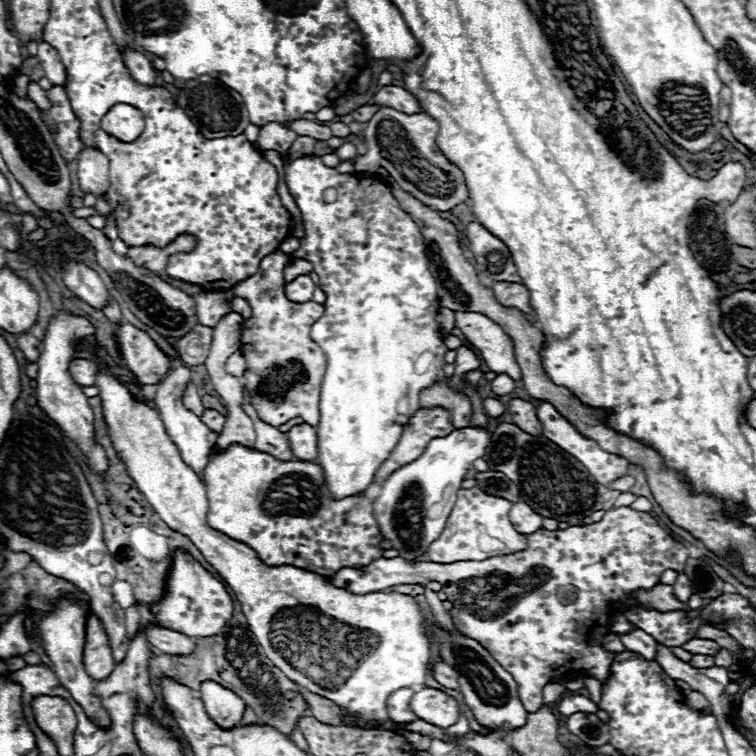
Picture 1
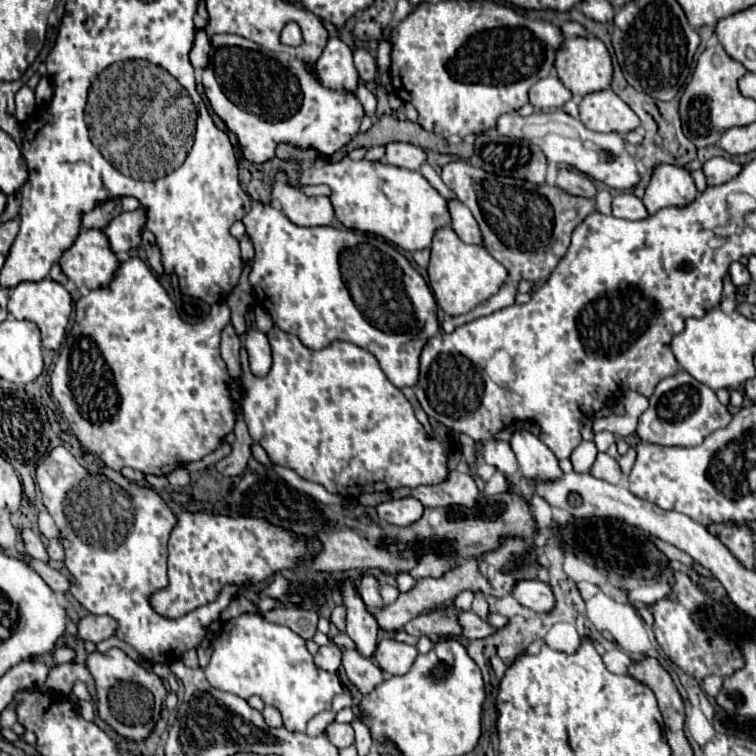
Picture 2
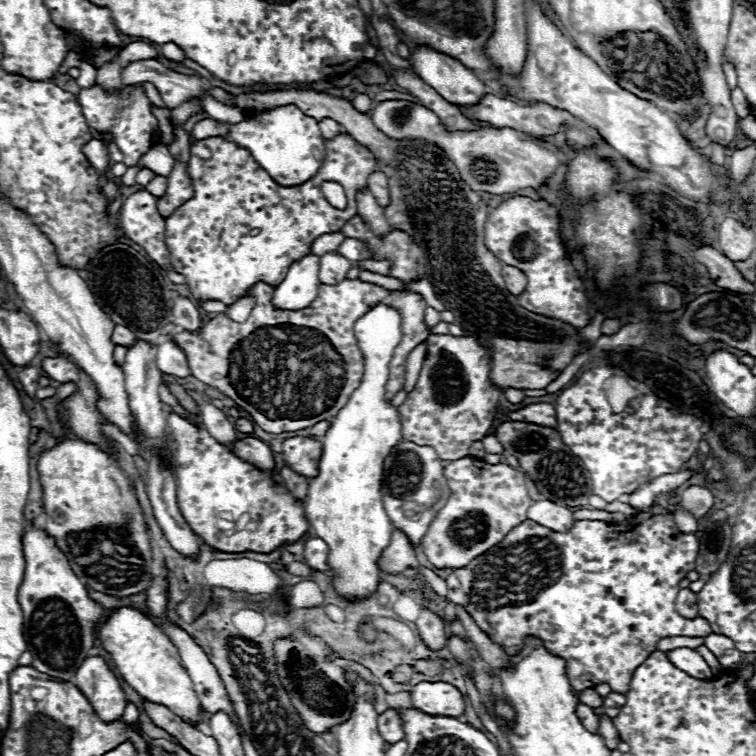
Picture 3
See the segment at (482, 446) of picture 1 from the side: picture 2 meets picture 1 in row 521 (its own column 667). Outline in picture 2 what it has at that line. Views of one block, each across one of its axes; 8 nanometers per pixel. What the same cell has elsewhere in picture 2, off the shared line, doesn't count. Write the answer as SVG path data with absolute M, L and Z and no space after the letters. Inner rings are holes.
M680 370L668 378L664 378L654 394L650 396L648 410L640 416L636 434L642 442L658 444L658 446L698 446L702 440L716 432L718 428L726 428L732 420L732 414L726 406L720 404L716 392L706 384L692 378L688 372Z

